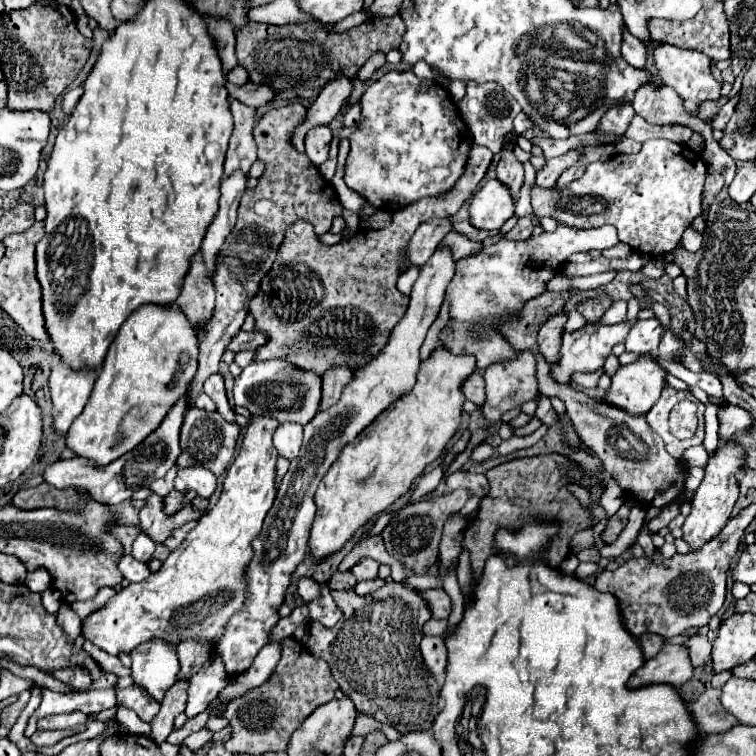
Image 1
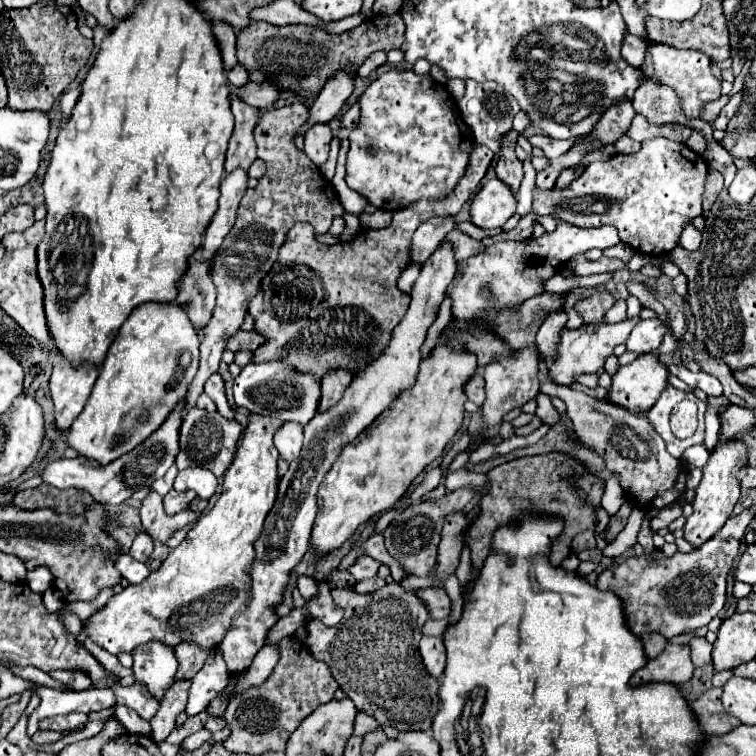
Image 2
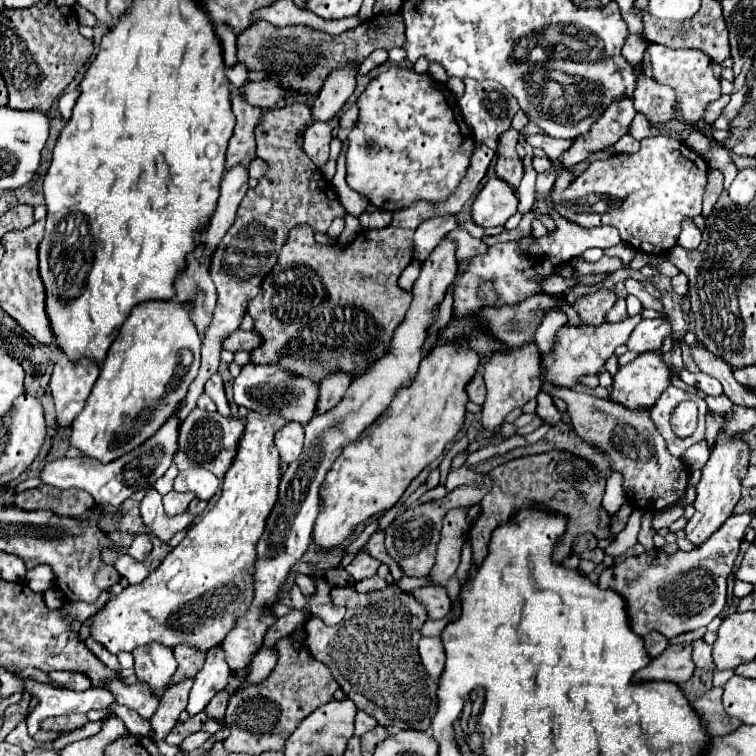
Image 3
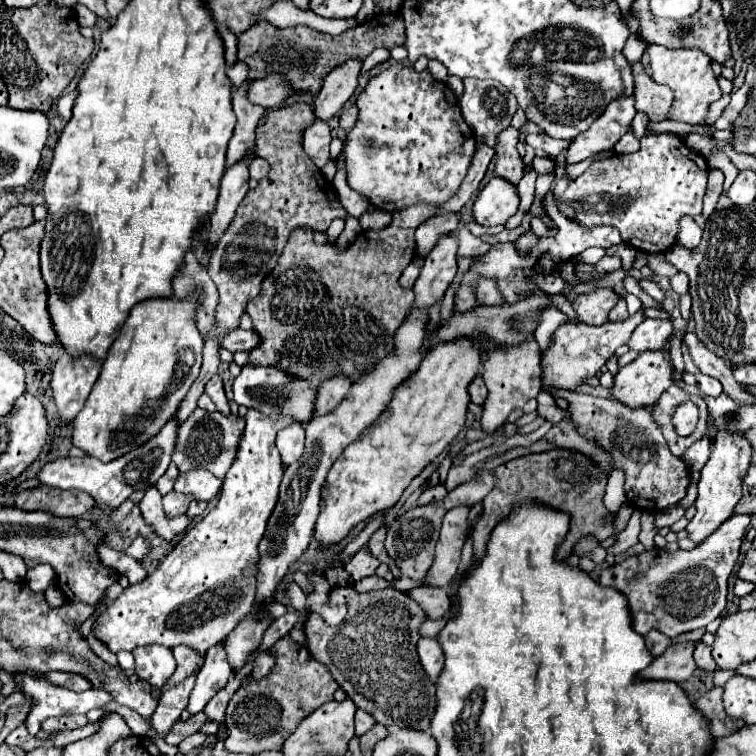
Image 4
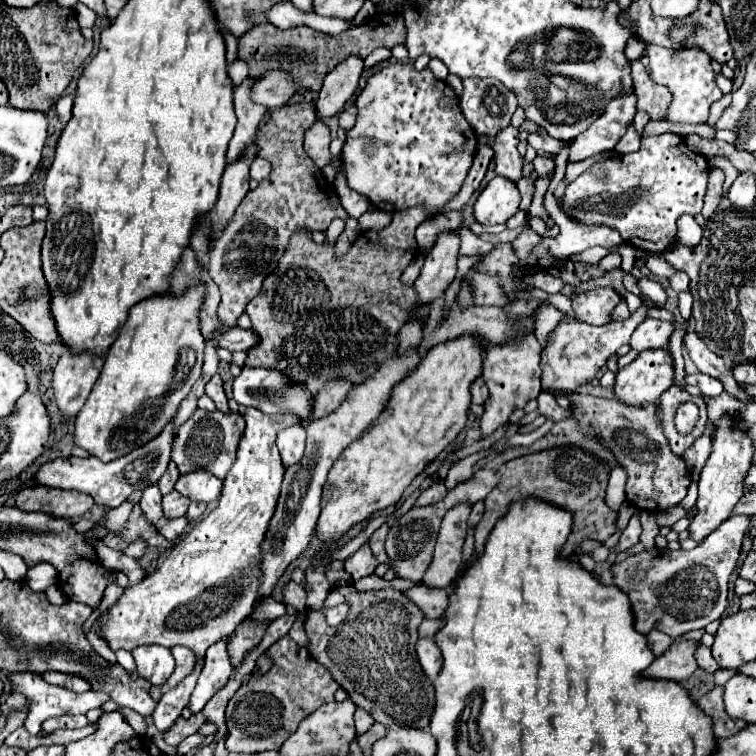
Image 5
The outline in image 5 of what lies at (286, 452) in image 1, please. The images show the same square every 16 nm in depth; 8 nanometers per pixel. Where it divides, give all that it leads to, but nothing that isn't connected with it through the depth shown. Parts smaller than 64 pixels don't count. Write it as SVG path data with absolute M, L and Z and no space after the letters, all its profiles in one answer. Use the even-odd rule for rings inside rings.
M294 424L294 426L288 426L282 432L278 432L276 446L280 450L280 456L282 456L282 462L286 468L300 462L300 458L304 454L304 442L306 442L306 432L304 432L302 424Z

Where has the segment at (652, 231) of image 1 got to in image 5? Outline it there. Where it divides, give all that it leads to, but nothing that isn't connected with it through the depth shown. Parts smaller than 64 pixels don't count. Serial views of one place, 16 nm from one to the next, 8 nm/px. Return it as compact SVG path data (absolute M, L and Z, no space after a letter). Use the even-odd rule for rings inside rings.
M672 132L654 138L642 138L642 148L634 154L622 154L604 162L594 162L584 174L580 174L574 182L568 184L562 194L562 212L570 218L576 218L580 224L598 226L606 224L618 228L622 240L646 252L664 252L676 242L676 220L682 214L696 216L702 212L702 198L706 194L708 184L708 166L704 166L704 156L694 154L684 144L684 138Z

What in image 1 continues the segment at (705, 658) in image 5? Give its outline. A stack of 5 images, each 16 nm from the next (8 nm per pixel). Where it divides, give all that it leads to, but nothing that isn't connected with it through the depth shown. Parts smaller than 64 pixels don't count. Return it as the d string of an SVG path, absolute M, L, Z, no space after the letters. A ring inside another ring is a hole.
M694 634L690 636L684 646L688 648L690 654L690 662L692 666L702 666L710 660L710 650L712 650L712 642L704 636L704 634Z

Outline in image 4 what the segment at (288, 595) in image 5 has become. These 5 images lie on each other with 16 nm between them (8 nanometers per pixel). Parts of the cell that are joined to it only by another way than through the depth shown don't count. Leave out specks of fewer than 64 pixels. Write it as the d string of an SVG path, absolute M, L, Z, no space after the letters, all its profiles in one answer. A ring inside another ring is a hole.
M290 584L290 588L288 588L288 598L290 598L292 608L296 608L296 610L304 610L304 608L306 608L306 596L304 596L304 592L300 590L298 584Z

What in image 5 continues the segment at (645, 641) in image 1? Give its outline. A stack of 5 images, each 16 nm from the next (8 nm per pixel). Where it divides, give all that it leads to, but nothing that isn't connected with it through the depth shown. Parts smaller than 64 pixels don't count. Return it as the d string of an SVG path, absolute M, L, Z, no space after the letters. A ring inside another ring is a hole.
M652 630L652 632L648 632L646 640L648 640L648 648L652 650L654 656L662 656L662 654L668 650L668 646L672 644L672 638L666 636L666 634L660 632L660 630Z

